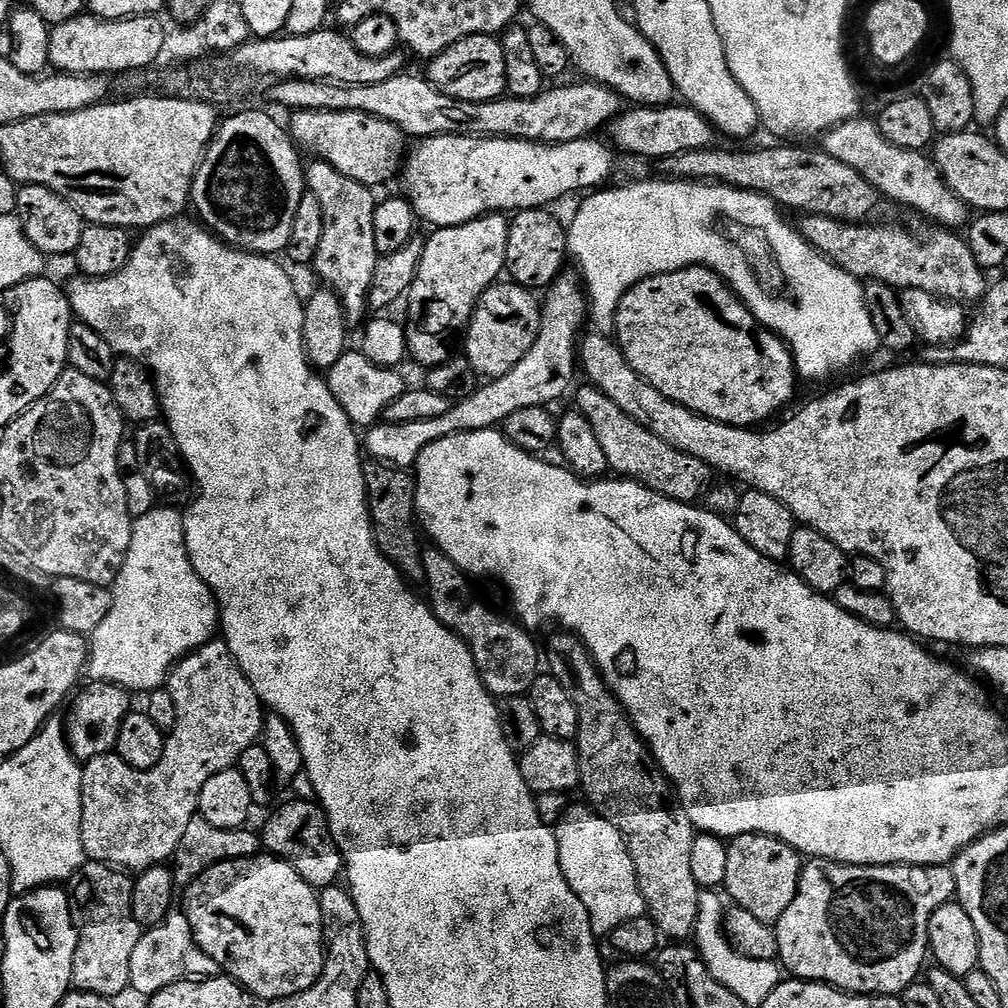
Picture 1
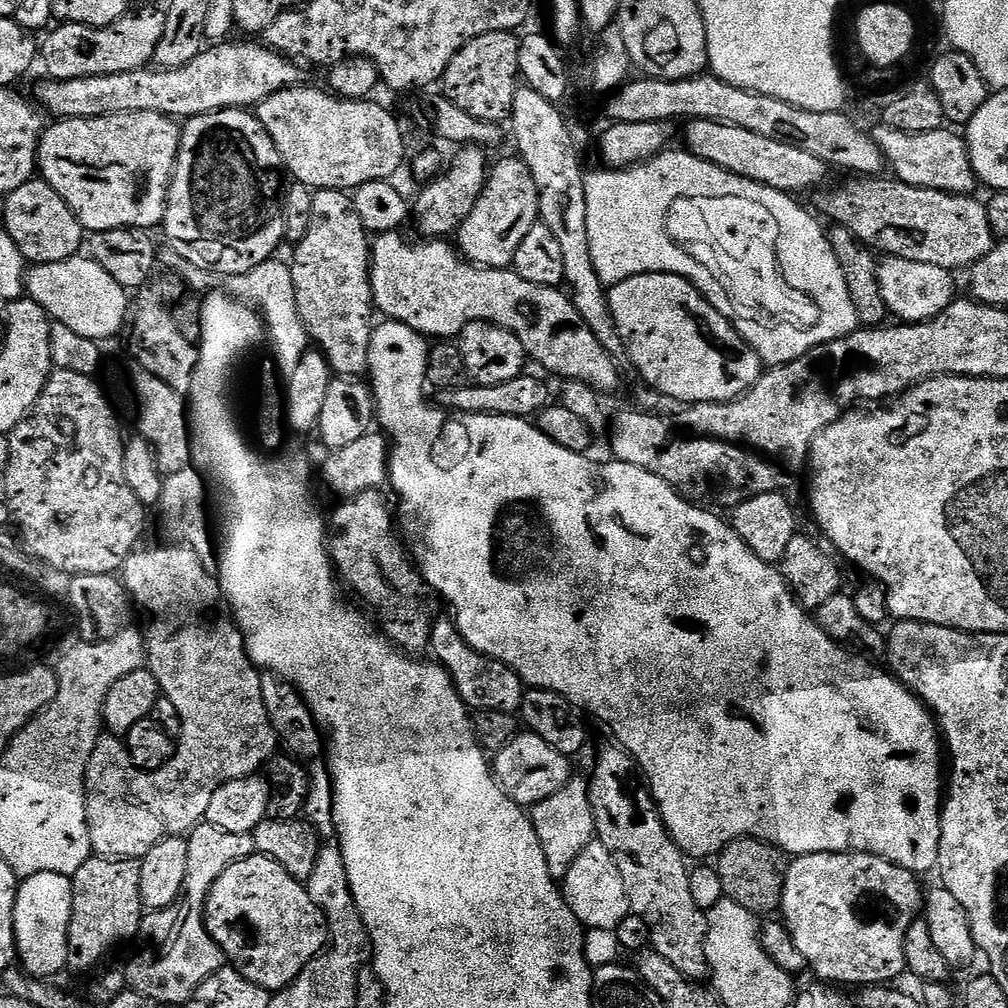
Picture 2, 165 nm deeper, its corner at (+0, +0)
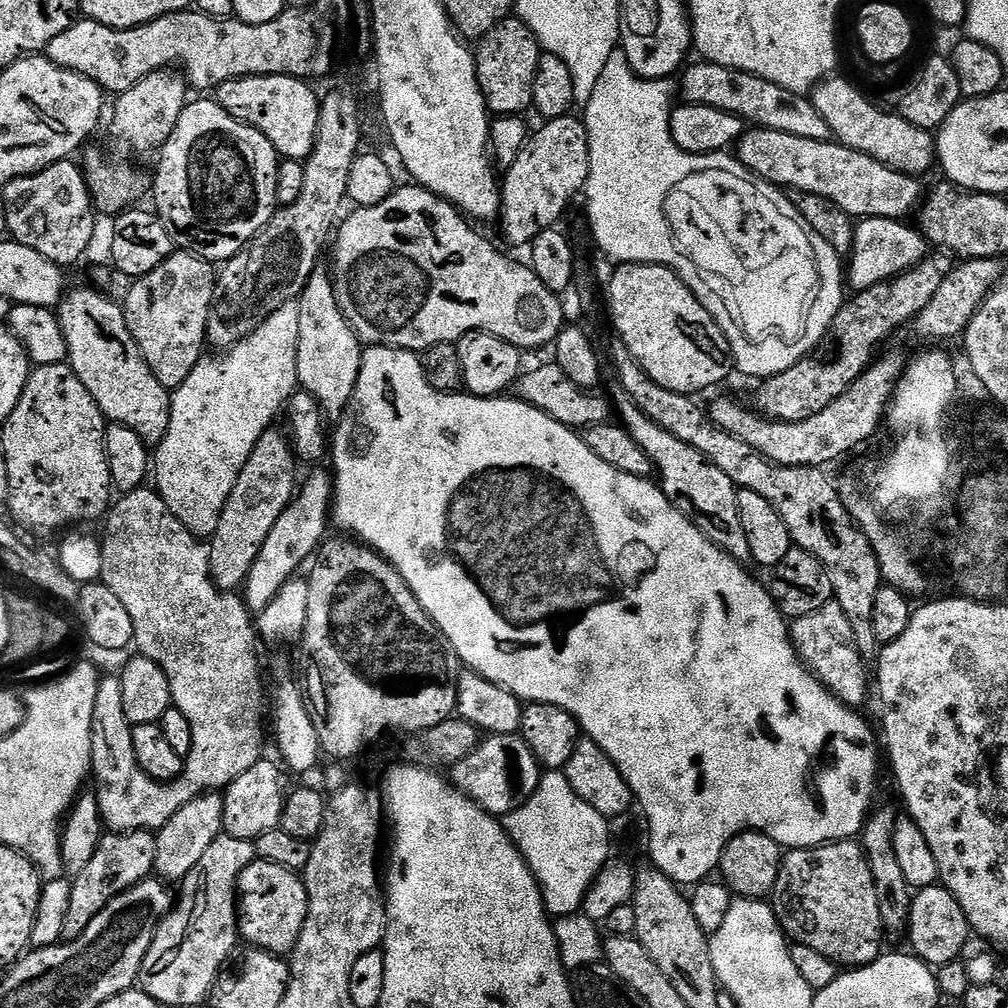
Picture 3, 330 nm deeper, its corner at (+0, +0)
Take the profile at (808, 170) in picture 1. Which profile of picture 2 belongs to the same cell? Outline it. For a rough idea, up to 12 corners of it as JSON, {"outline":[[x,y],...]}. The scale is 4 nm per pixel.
{"outline":[[848,178],[815,211],[884,256],[968,270],[988,206],[895,178]]}

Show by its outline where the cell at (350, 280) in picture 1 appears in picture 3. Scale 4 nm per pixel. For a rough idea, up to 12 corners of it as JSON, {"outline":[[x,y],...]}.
{"outline":[[313,272],[298,306],[299,387],[348,411],[362,342]]}

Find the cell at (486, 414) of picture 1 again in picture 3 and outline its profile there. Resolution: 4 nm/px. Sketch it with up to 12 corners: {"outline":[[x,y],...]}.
{"outline":[[303,477],[242,599],[259,614],[329,535],[334,480]]}

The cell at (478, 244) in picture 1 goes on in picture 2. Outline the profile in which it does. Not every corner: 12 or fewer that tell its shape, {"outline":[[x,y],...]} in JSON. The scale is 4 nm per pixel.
{"outline":[[495,161],[454,240],[464,259],[508,268],[539,218],[526,162]]}

